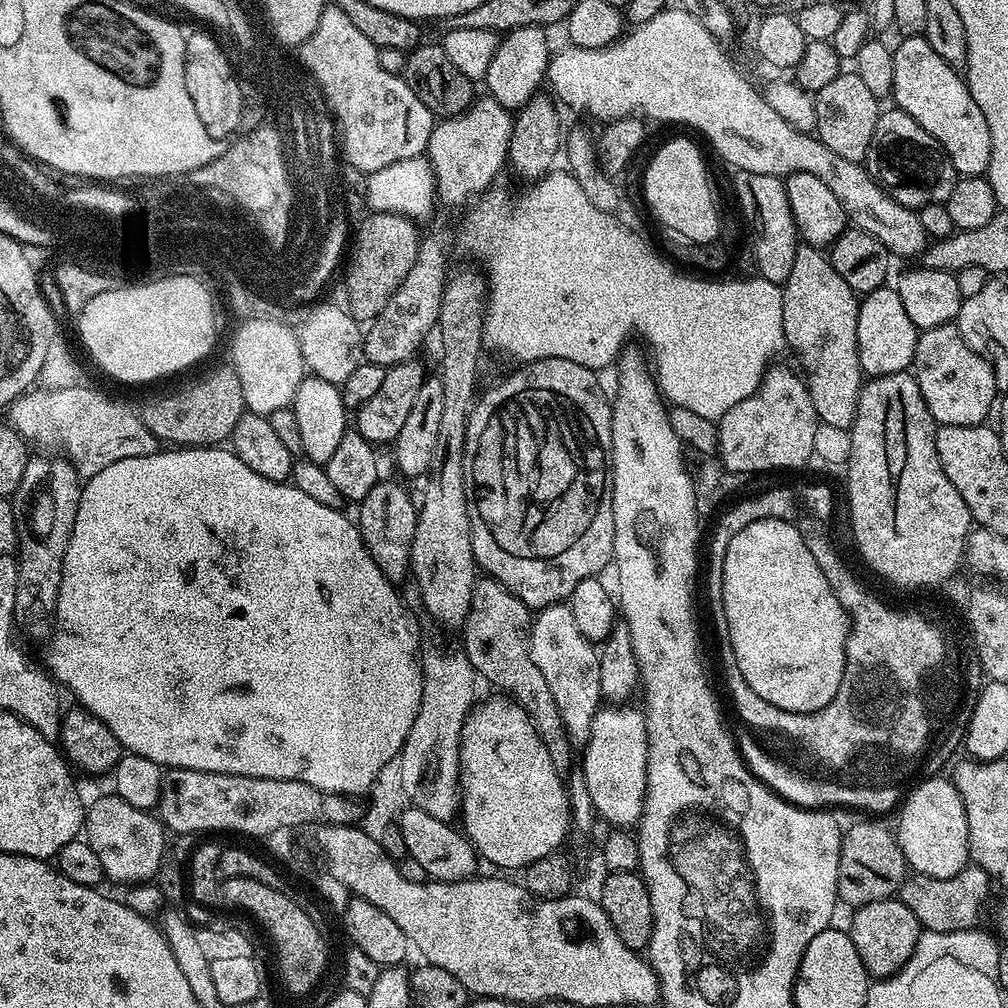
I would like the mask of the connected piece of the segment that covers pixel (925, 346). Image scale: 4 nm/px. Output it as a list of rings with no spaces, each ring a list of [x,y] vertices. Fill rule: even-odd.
[[[955,323],[925,328],[919,333],[914,375],[937,425],[970,426],[985,423],[989,419],[988,411],[991,408],[993,411],[998,400],[994,370],[981,353],[966,343]]]

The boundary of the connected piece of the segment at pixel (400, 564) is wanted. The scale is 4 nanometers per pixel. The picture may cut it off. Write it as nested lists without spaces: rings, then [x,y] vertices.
[[[387,478],[381,479],[366,494],[364,500],[359,501],[360,520],[358,527],[360,537],[364,540],[366,550],[370,558],[382,570],[382,574],[393,582],[400,582],[400,579],[407,577],[412,563],[412,543],[414,542],[414,530],[416,529],[416,513],[418,511],[417,501],[412,501],[412,496],[400,484],[395,484]]]

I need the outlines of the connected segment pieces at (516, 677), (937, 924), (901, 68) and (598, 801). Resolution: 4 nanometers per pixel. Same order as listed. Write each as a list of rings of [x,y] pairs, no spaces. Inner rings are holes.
[[[477,579],[470,610],[462,625],[463,632],[462,651],[472,663],[472,669],[483,679],[485,676],[490,683],[497,684],[500,687],[497,689],[507,690],[512,699],[528,711],[536,726],[536,733],[540,735],[546,750],[550,750],[550,762],[554,762],[554,770],[561,774],[571,772],[574,768],[571,752],[573,743],[568,739],[568,731],[558,714],[558,702],[554,702],[554,694],[550,694],[550,686],[546,686],[542,670],[534,666],[534,658],[528,649],[530,609],[497,580]]]
[[[966,866],[950,878],[930,878],[916,874],[905,879],[898,899],[917,915],[921,929],[929,932],[967,932],[979,925],[976,923],[980,920],[980,911],[988,900],[988,884],[988,872],[975,866]]]
[[[923,35],[910,36],[899,41],[900,45],[895,45],[892,61],[894,62],[894,82],[892,83],[891,99],[894,101],[895,107],[901,108],[906,114],[910,114],[910,118],[914,118],[914,122],[918,122],[918,126],[922,126],[922,130],[926,130],[926,134],[930,134],[939,144],[944,147],[946,154],[950,158],[950,162],[955,166],[960,176],[984,176],[988,171],[988,163],[990,162],[990,126],[986,126],[986,118],[982,118],[982,110],[978,110],[978,102],[974,102],[974,98],[968,89],[967,79],[957,69],[951,68],[942,58],[942,54],[934,51],[934,46],[930,46],[930,42],[924,39]]]
[[[604,706],[597,712],[592,723],[590,738],[583,745],[586,786],[589,787],[590,798],[593,799],[595,815],[602,821],[609,820],[612,826],[632,826],[639,821],[644,809],[644,791],[646,790],[646,766],[648,765],[648,735],[643,711],[639,707]]]

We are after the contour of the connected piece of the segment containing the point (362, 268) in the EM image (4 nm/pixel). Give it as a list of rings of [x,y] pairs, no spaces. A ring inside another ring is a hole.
[[[372,212],[363,219],[365,225],[357,237],[356,249],[347,256],[342,274],[344,272],[348,311],[357,321],[372,322],[384,309],[402,278],[406,278],[406,274],[410,274],[410,270],[415,266],[422,236],[421,233],[416,233],[417,225],[413,221],[397,212]]]

